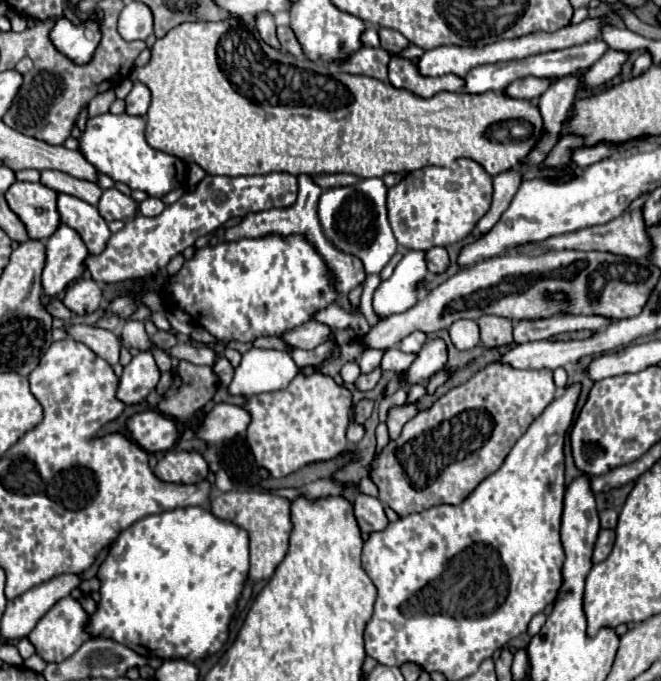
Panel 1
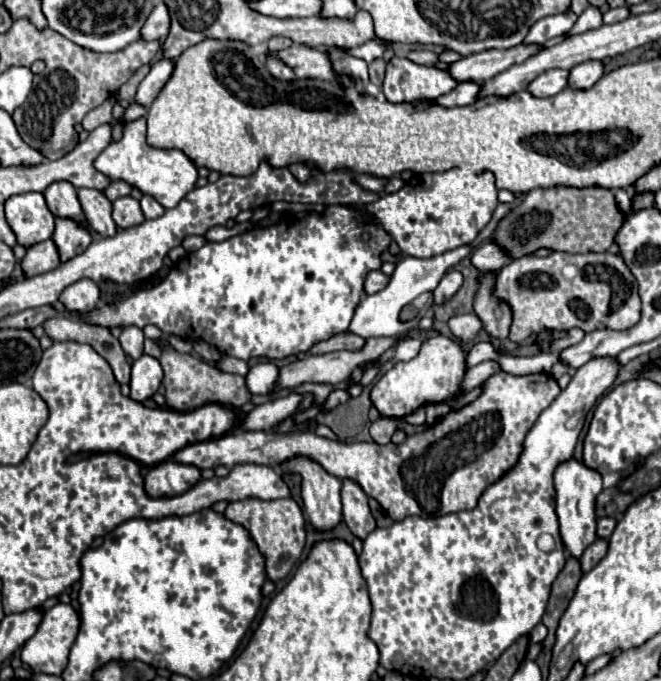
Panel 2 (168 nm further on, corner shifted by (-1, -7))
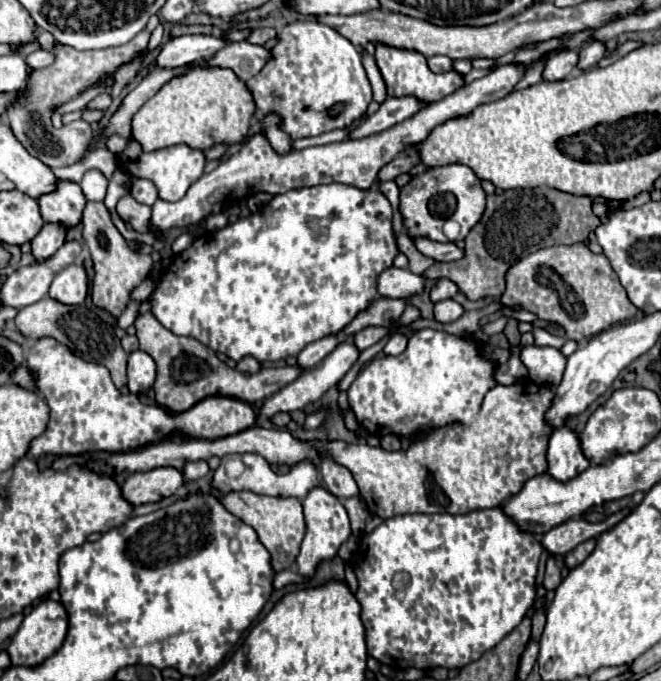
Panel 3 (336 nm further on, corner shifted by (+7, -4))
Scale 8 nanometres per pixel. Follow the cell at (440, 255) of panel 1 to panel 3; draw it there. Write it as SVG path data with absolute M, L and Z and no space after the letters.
M439 279L435 285L433 285L433 289L431 289L431 301L433 303L437 303L437 301L443 301L443 299L451 299L451 297L455 297L459 293L459 287L453 283L453 281L449 281L449 279Z

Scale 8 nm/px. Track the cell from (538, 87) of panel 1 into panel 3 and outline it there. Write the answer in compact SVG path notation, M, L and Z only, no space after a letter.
M573 49L573 51L563 51L563 53L557 53L553 59L549 59L547 67L545 67L545 79L547 81L561 81L561 79L567 79L573 75L575 67L577 67L577 61L579 61L579 53Z

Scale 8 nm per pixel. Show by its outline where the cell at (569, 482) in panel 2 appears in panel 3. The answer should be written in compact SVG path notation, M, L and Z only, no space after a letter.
M559 427L553 431L547 449L549 469L547 473L555 479L573 479L591 465L591 461L583 455L579 433L571 427Z

